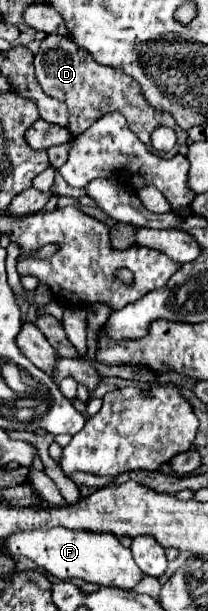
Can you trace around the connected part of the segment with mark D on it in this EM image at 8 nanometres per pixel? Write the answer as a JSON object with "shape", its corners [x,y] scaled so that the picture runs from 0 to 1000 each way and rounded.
{"shape":[[[231,56],[192,72],[192,82],[163,95],[163,108],[173,108],[173,131],[202,141],[212,154],[250,157],[250,160],[269,160],[269,164],[288,164],[327,173],[327,183],[337,183],[327,209],[356,223],[423,213],[500,187],[577,183],[606,193],[625,213],[644,213],[654,223],[712,242],[731,242],[721,219],[731,219],[740,209],[760,209],[760,206],[827,209],[856,219],[856,232],[798,252],[808,259],[846,255],[856,242],[904,232],[904,219],[837,200],[837,193],[808,183],[769,183],[769,180],[740,180],[731,173],[712,173],[712,167],[683,157],[673,141],[625,124],[606,124],[577,115],[471,105],[413,82],[385,82],[327,59]]]}

